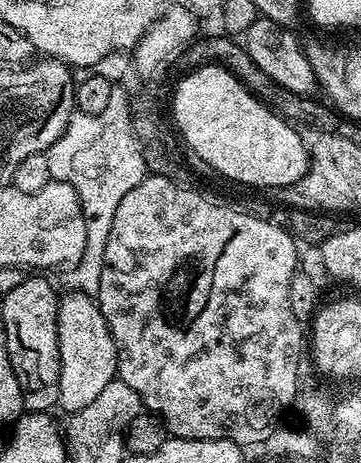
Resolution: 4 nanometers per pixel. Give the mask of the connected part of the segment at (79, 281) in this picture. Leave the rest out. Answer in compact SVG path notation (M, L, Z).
M122 86L112 90L108 107L101 114L84 116L75 111L70 116L64 134L60 136L46 153L49 174L53 181L62 181L72 186L80 198L87 231L87 244L83 256L73 265L70 286L79 292L97 297L100 290L100 274L104 270L104 246L108 246L108 230L112 230L112 218L120 198L128 194L148 174L142 144L136 138L130 121L131 97L126 96Z

